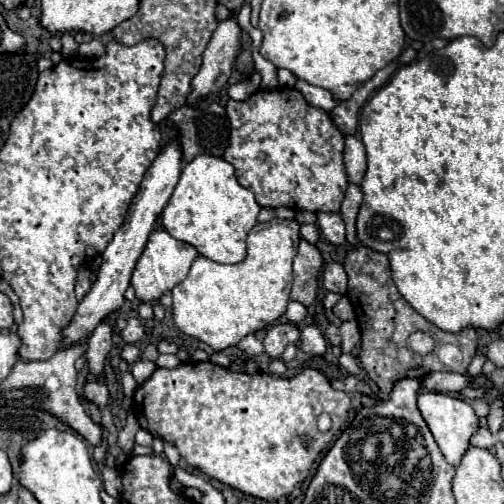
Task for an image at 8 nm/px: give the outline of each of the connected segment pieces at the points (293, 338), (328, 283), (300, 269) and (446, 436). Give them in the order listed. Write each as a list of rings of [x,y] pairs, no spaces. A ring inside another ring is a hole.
[[[286,322],[286,324],[276,324],[276,326],[270,326],[262,344],[264,344],[264,352],[270,356],[270,358],[280,358],[284,348],[288,344],[296,344],[298,342],[298,326],[294,326],[292,322]]]
[[[330,262],[330,264],[324,266],[322,284],[324,284],[330,292],[346,294],[346,282],[348,282],[348,276],[346,276],[344,268],[342,268],[338,262]]]
[[[300,238],[298,254],[294,258],[294,282],[290,300],[302,302],[304,306],[310,306],[318,296],[318,274],[322,270],[322,254],[316,248],[316,244],[306,242]]]
[[[422,392],[418,396],[418,410],[422,414],[422,418],[426,420],[438,448],[442,450],[444,458],[456,466],[460,464],[464,452],[470,448],[468,440],[470,436],[478,430],[478,416],[474,414],[472,406],[460,398],[454,398],[450,394],[442,394],[442,392]]]

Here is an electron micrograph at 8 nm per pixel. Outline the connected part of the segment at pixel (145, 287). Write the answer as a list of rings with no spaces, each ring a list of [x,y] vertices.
[[[154,230],[134,268],[132,286],[136,290],[136,298],[142,302],[156,302],[166,290],[172,290],[176,284],[180,284],[186,278],[190,264],[194,262],[196,256],[198,256],[198,250],[194,246],[172,238],[166,230]]]

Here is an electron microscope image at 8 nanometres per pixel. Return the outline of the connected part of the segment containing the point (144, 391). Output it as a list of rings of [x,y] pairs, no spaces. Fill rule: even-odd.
[[[186,362],[172,370],[156,368],[152,376],[136,388],[132,410],[144,430],[156,438],[172,442],[190,466],[244,494],[276,502],[290,494],[298,482],[308,478],[312,464],[334,442],[334,438],[338,438],[340,428],[348,418],[350,404],[348,394],[334,390],[318,370],[302,370],[300,374],[286,378],[264,372],[234,372],[212,362]],[[322,412],[328,412],[334,424],[326,434],[316,428],[316,418]]]

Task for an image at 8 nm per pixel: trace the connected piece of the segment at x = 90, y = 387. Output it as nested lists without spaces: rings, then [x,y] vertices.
[[[90,380],[84,384],[84,396],[102,408],[108,402],[108,388],[106,384],[100,384],[98,380]]]

